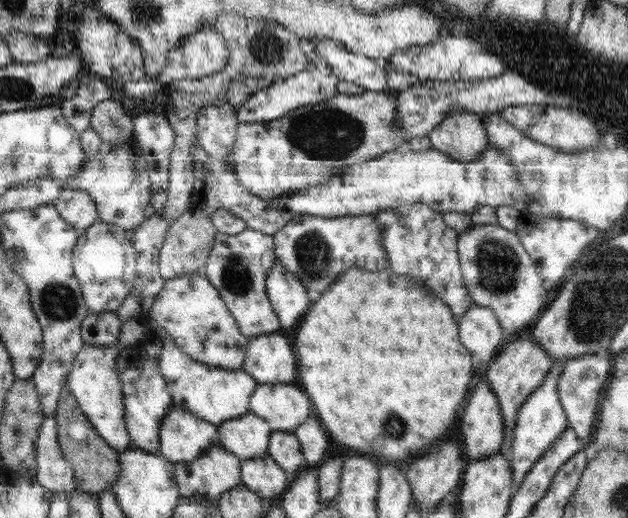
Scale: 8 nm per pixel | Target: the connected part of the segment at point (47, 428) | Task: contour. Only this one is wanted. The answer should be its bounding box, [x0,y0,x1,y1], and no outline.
[34,417,76,492]

